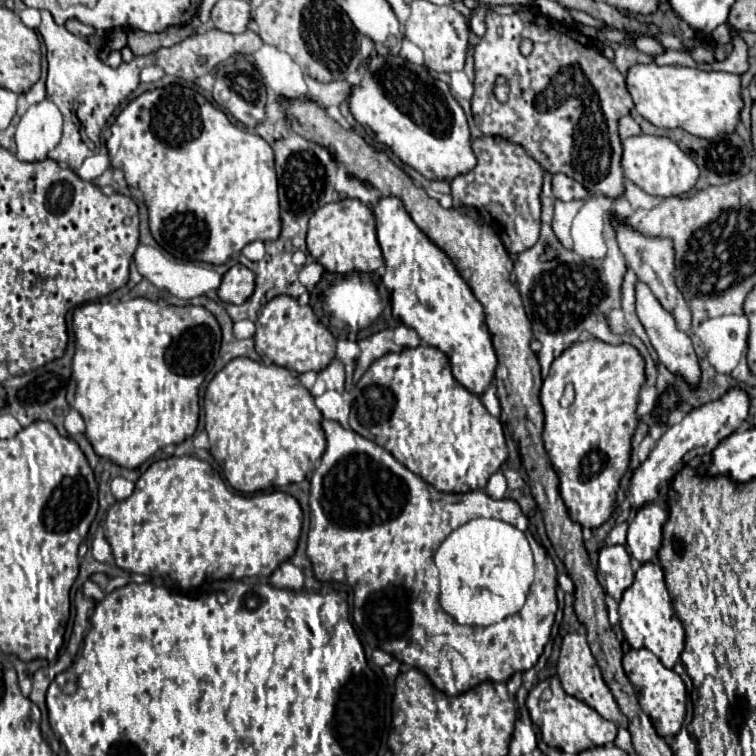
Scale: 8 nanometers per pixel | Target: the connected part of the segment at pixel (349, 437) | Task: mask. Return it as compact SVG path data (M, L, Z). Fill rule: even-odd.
M322 420L322 428L326 432L328 446L320 460L320 466L312 472L310 478L310 532L306 554L312 562L318 580L346 582L354 588L354 622L364 642L370 648L382 648L396 660L422 670L430 678L430 682L448 696L462 694L486 680L506 682L514 672L530 670L538 662L546 642L550 640L554 614L558 610L558 582L556 566L542 548L542 544L538 544L536 528L522 514L520 506L508 498L494 500L482 490L466 494L438 492L434 486L424 482L414 472L410 472L404 464L400 464L390 452L386 452L376 442L352 430L344 430L340 428L340 424L332 420ZM474 518L504 520L522 530L530 540L536 562L536 576L530 586L524 608L492 626L462 626L456 620L452 620L450 614L444 612L438 600L438 568L434 564L434 552L450 536L452 530L464 526Z

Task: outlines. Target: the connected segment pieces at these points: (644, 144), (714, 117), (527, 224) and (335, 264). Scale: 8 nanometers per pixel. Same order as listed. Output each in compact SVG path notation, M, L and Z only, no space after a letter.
M640 134L640 136L632 136L624 140L622 164L624 164L624 174L628 180L632 180L644 192L652 196L662 196L662 198L690 192L700 178L700 170L696 162L688 154L684 154L670 138L662 138L662 136Z
M636 64L626 76L636 112L658 128L682 128L692 136L714 140L722 134L732 134L740 122L744 108L742 86L738 74L704 72L684 66Z
M480 136L472 140L472 150L478 158L474 170L456 176L452 184L454 206L476 208L488 226L496 230L510 254L520 254L532 248L540 236L540 214L542 214L542 182L544 168L526 154L520 144L508 142L506 138Z
M346 198L318 208L310 218L306 244L312 258L332 274L376 272L380 266L384 266L384 258L376 240L374 214L360 200Z

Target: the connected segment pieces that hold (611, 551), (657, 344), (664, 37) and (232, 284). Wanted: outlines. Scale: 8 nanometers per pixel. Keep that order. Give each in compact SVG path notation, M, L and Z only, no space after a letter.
M604 546L598 558L600 582L616 602L634 582L634 570L630 566L630 554L624 546Z
M640 280L636 282L636 312L638 312L638 318L640 318L642 326L646 328L646 334L650 338L652 348L658 354L658 360L670 372L680 374L688 384L696 384L700 380L700 366L698 366L698 358L696 358L696 352L692 348L690 336L676 326L674 316L668 310L664 310L664 306L658 302L658 298L652 294L652 290Z
M656 34L656 38L660 40L660 44L666 48L666 50L684 50L682 48L682 42L680 42L680 36L674 36L674 34Z
M242 264L232 266L224 278L222 284L218 288L218 296L222 302L230 302L230 304L244 304L252 292L254 292L254 272L248 270Z

